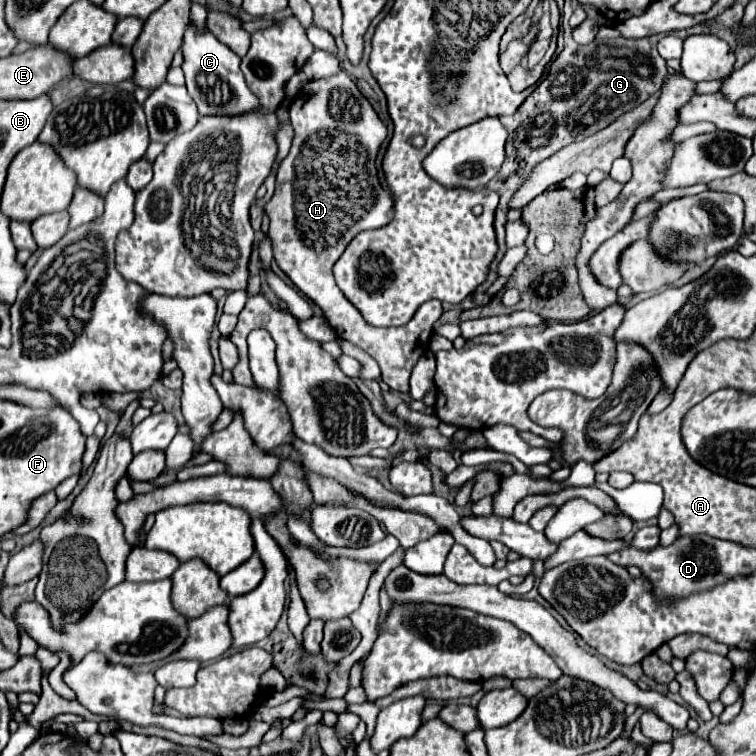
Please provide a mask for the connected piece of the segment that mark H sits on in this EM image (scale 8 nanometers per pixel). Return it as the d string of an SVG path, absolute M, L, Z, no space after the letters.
M338 72L336 76L322 78L308 82L302 92L292 100L290 104L290 120L294 128L294 140L288 156L280 162L278 174L276 174L276 192L270 198L270 202L264 206L264 210L270 216L270 238L274 244L274 260L278 262L280 270L296 284L296 288L306 294L316 306L322 308L324 316L328 318L328 324L334 328L334 332L364 352L368 352L382 370L382 382L386 382L392 390L408 392L408 378L420 356L428 350L430 336L434 332L434 324L442 316L442 302L440 300L428 300L424 302L414 318L404 326L394 328L376 328L364 320L364 316L354 308L348 306L348 298L340 296L340 288L336 286L332 266L342 256L344 248L348 246L348 240L352 240L362 230L380 228L390 222L390 210L394 206L394 200L388 190L384 190L376 176L376 154L386 138L386 126L370 106L370 102L360 94L356 84L346 72Z

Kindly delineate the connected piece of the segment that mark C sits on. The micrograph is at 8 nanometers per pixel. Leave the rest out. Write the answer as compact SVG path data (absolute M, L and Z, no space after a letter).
M194 24L186 26L184 42L180 48L184 56L184 76L188 84L188 94L194 98L198 112L206 114L244 114L246 110L260 108L258 98L248 90L242 70L240 70L240 56L232 52L224 42L220 42L208 28L198 30Z

